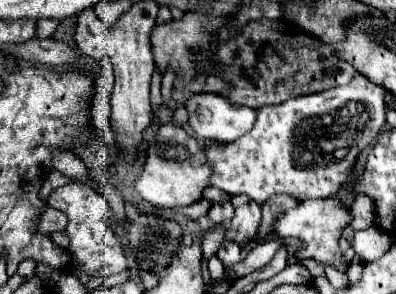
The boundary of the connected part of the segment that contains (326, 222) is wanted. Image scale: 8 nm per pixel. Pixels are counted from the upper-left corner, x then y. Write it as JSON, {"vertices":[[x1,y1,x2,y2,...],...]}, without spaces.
{"vertices":[[307,199,307,201,301,201,295,209,283,211,277,217,277,221,273,223,271,235,285,237,285,239,287,237,303,239,307,243,307,249,295,252,299,261,315,259,319,263,327,263,327,265,335,267,337,271,347,271,347,263,339,249,339,237,341,237,341,231,349,225,349,221,351,221,349,209,345,209,339,201,335,201,335,199]]}

